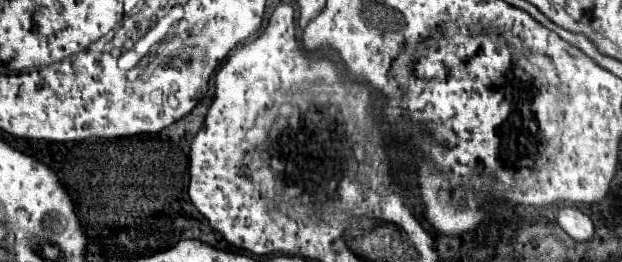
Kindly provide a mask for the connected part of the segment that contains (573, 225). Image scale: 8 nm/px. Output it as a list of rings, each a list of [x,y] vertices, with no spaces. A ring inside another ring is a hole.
[[[559,205],[553,223],[557,223],[575,241],[589,241],[593,237],[591,219],[585,213],[581,213],[579,209],[575,209],[575,207]]]

